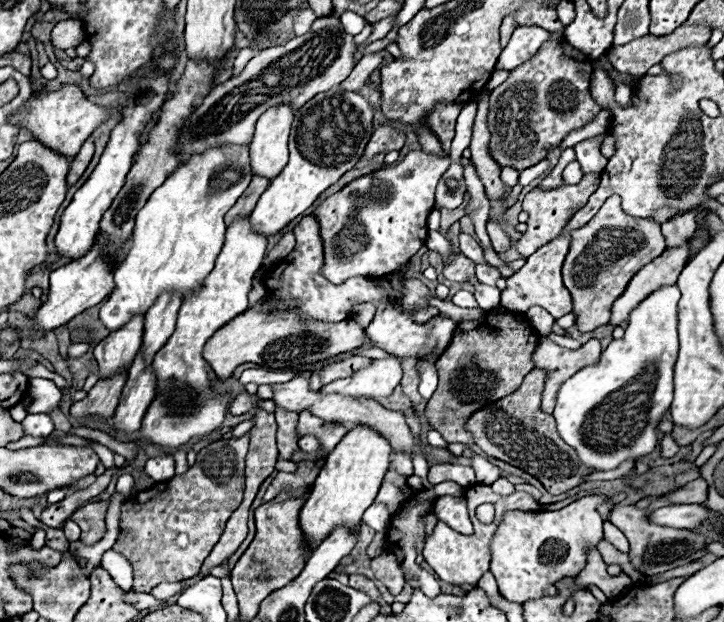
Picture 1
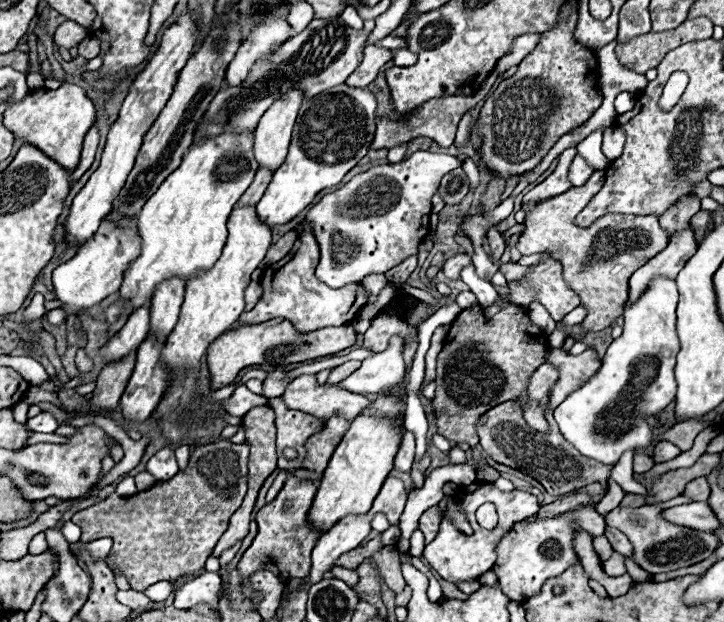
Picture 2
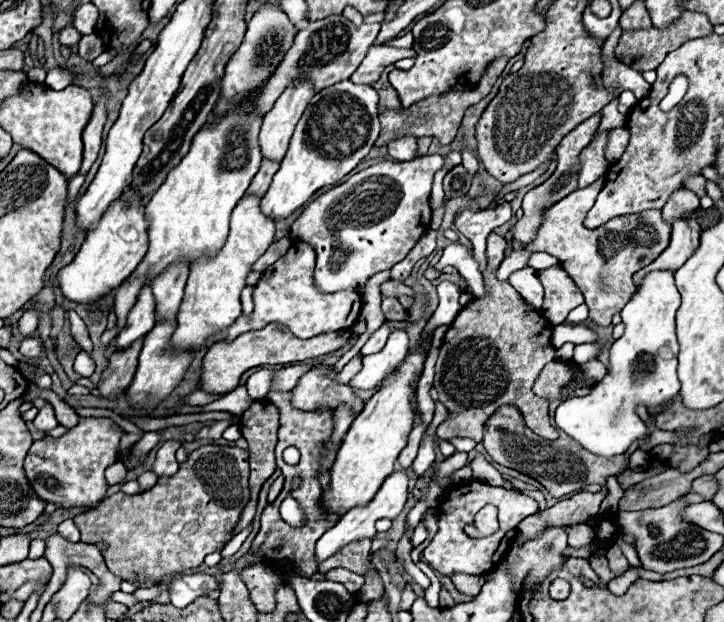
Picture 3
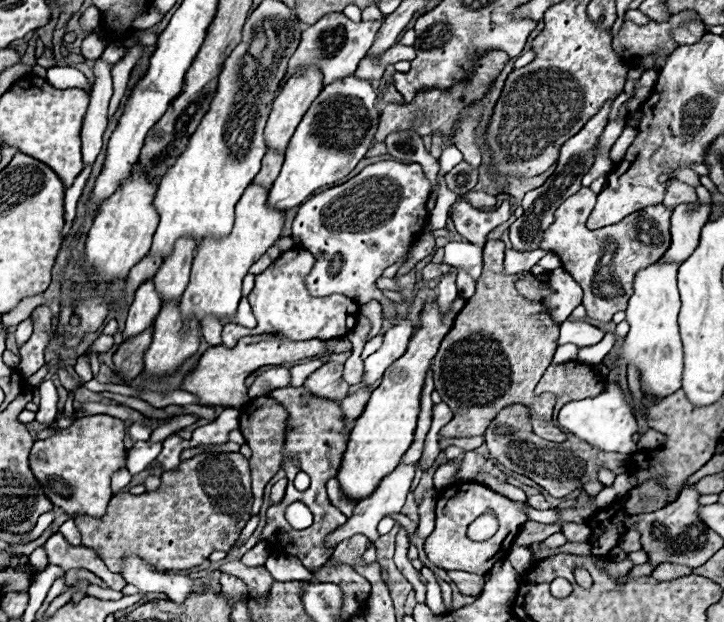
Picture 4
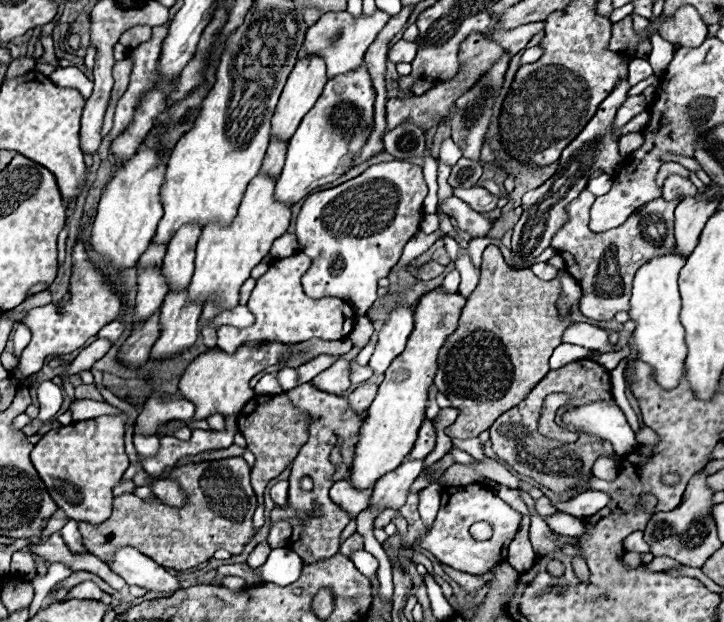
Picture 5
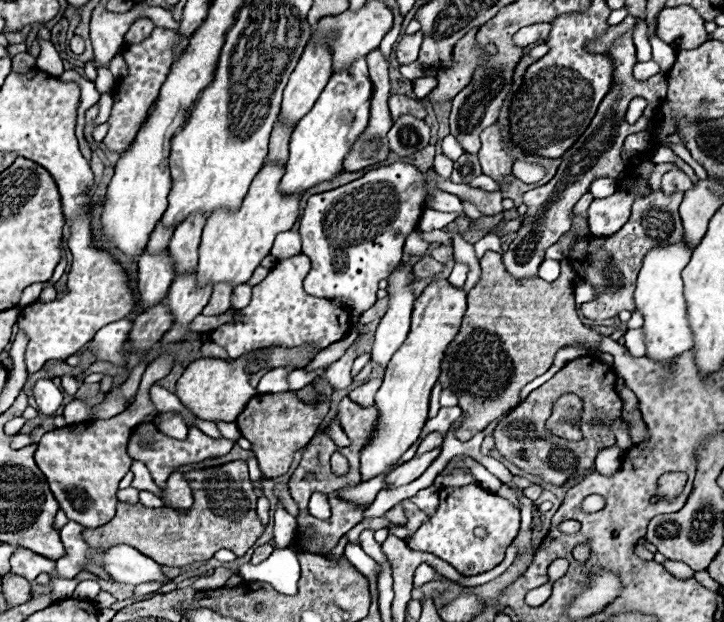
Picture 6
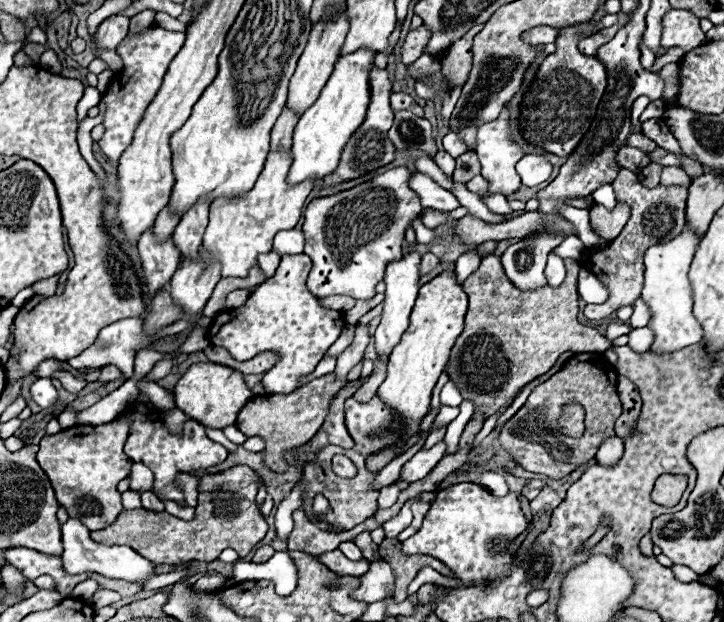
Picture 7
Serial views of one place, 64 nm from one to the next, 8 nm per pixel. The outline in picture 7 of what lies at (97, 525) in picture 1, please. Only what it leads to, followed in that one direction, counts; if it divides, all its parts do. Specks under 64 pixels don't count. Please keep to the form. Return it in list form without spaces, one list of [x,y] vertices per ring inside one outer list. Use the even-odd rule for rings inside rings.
[[[236,464],[218,474],[204,474],[198,480],[200,494],[192,520],[182,520],[178,524],[178,518],[168,514],[166,510],[122,510],[114,524],[104,530],[90,532],[90,538],[106,546],[126,544],[154,564],[188,564],[192,560],[212,562],[224,548],[234,548],[240,558],[244,558],[266,536],[268,530],[268,524],[260,516],[260,510],[256,506],[256,472],[246,464]]]

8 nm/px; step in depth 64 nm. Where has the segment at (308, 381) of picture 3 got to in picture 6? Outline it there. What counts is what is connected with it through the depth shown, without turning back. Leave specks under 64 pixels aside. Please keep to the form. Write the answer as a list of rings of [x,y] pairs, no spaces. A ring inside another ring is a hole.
[[[354,344],[354,346],[350,346],[350,348],[346,350],[346,354],[344,354],[338,362],[330,364],[330,366],[326,368],[326,372],[324,372],[322,376],[318,376],[318,378],[316,378],[316,382],[318,382],[318,380],[326,380],[334,390],[348,388],[348,386],[352,384],[350,370],[352,370],[352,364],[354,364],[354,360],[356,360],[354,350],[356,350],[356,344]]]

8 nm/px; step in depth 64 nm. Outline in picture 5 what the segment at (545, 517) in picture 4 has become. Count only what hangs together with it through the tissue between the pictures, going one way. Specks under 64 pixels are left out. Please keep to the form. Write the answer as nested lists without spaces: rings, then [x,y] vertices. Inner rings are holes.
[[[497,484],[494,488],[497,496],[508,503],[512,508],[514,508],[519,513],[530,515],[530,509],[523,500],[520,498],[517,489],[511,489],[507,486]],[[554,512],[552,516],[544,516],[544,522],[560,536],[582,536],[584,534],[584,524],[580,518],[574,518],[570,514],[562,514],[562,512]]]

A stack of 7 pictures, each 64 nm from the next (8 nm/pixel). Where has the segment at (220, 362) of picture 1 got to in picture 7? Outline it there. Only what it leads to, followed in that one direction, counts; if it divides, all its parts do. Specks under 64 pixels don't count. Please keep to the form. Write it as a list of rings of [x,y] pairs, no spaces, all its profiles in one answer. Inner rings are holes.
[[[216,362],[192,364],[176,384],[176,406],[184,410],[188,418],[194,418],[200,424],[212,428],[224,428],[234,424],[238,410],[253,396],[254,394],[244,382],[244,376],[238,370]]]

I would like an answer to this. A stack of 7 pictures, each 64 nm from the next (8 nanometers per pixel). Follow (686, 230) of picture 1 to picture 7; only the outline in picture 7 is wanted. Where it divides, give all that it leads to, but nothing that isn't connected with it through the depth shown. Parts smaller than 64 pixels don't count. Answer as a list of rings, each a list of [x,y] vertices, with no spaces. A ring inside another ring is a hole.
[[[666,166],[662,170],[662,180],[660,180],[662,186],[690,186],[690,182],[692,182],[692,178],[682,168]]]

